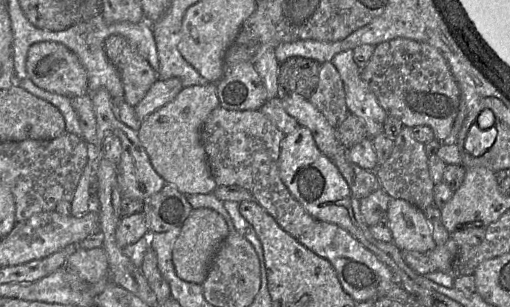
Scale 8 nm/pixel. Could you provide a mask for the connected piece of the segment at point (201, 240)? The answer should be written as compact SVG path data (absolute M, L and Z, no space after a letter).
M210 208L194 209L184 224L173 245L173 264L182 279L202 284L209 271L212 259L230 228L222 215Z

